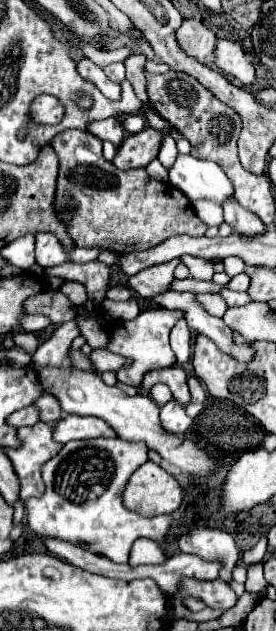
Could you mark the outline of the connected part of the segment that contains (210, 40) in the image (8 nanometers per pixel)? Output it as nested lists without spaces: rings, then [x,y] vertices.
[[[191,18],[183,20],[181,28],[177,30],[177,40],[179,40],[179,46],[189,56],[195,56],[203,64],[207,64],[209,60],[213,62],[217,36],[209,28],[205,28],[199,20],[191,20]]]

